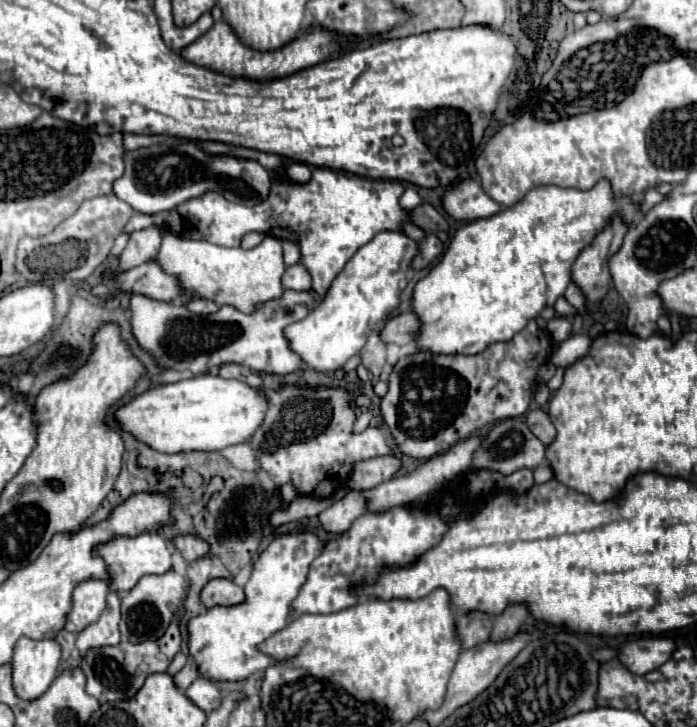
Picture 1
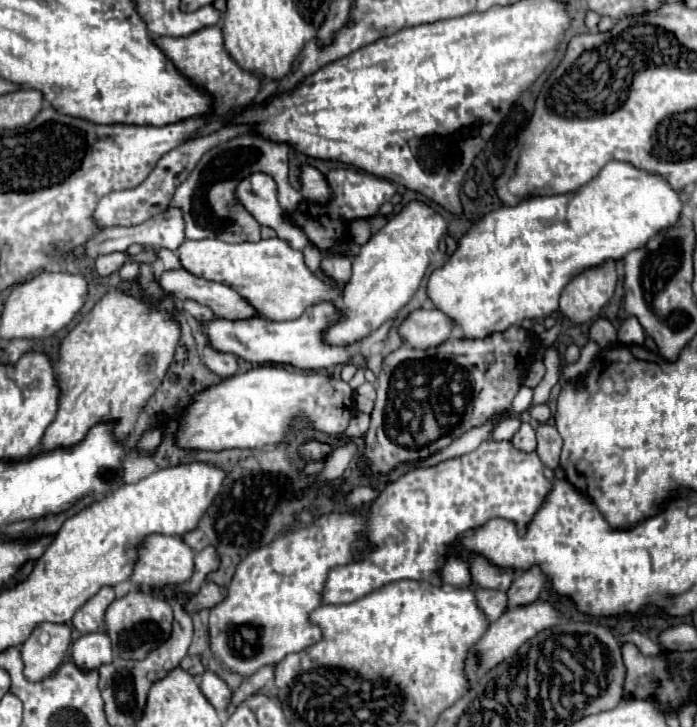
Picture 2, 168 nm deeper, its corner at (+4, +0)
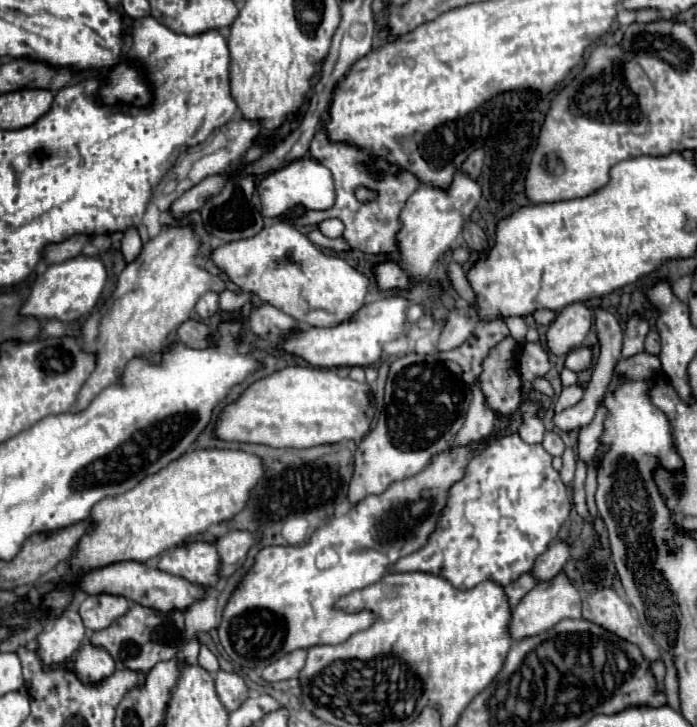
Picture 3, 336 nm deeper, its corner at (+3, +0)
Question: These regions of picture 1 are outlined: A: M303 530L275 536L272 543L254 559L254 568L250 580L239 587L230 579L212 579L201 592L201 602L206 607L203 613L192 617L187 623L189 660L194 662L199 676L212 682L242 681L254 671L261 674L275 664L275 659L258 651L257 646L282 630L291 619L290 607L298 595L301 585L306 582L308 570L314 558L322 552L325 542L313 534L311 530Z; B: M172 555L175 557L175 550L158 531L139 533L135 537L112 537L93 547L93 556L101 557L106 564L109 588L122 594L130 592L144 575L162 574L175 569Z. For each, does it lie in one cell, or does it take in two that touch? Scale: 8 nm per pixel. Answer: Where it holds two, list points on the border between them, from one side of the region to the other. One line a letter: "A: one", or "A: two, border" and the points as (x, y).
A: two, border (244, 588), (245, 598), (242, 602), (206, 608)
B: one

